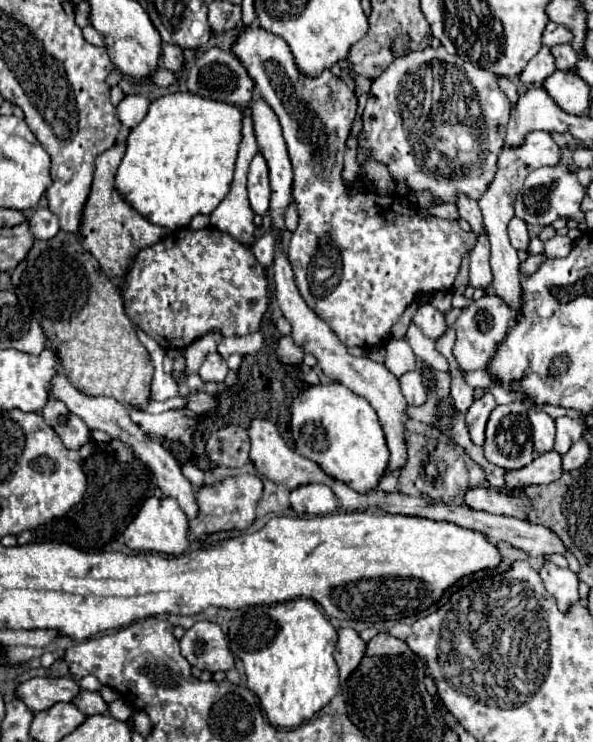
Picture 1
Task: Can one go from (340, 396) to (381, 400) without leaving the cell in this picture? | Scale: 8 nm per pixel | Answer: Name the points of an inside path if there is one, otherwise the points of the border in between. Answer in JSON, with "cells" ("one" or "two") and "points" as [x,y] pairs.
{"cells":"two","points":[[328,381],[344,384],[354,394],[365,398],[372,405],[372,408],[376,410],[390,451],[388,472]]}

